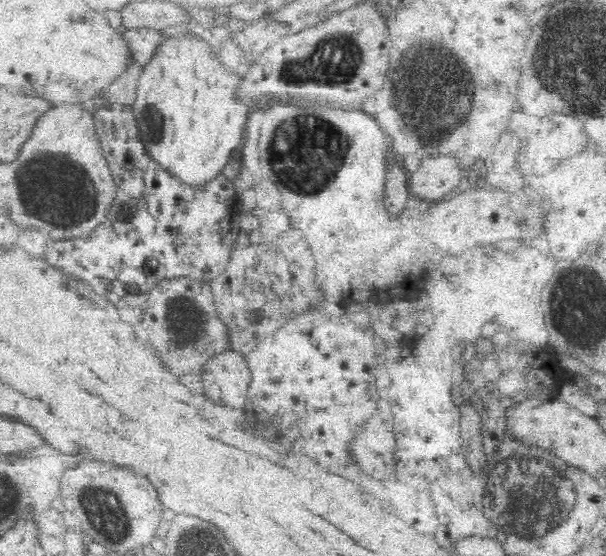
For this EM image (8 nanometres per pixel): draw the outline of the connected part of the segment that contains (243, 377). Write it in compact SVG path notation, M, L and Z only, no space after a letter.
M234 349L214 353L198 377L200 392L216 405L246 414L252 372L243 355Z

